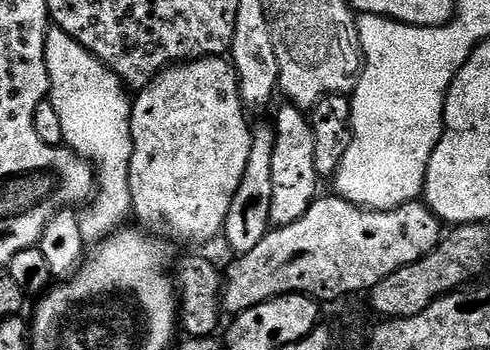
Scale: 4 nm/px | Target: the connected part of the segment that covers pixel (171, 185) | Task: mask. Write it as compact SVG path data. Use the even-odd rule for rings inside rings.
M212 57L209 59L192 59L190 61L184 61L182 63L176 63L172 66L163 68L158 75L155 76L155 80L149 84L149 86L143 88L134 96L131 105L131 136L133 137L133 157L131 158L131 210L134 218L139 218L138 222L142 224L144 228L152 229L151 227L159 227L164 223L173 234L179 239L184 239L187 243L207 243L214 235L218 236L223 230L223 222L225 217L229 213L229 205L233 205L233 197L237 193L237 185L241 185L241 177L245 173L245 165L249 161L249 149L251 148L251 136L253 134L252 124L247 124L247 118L249 118L248 112L243 106L241 101L241 93L239 92L239 78L235 75L235 69L231 66L230 62L223 57Z

